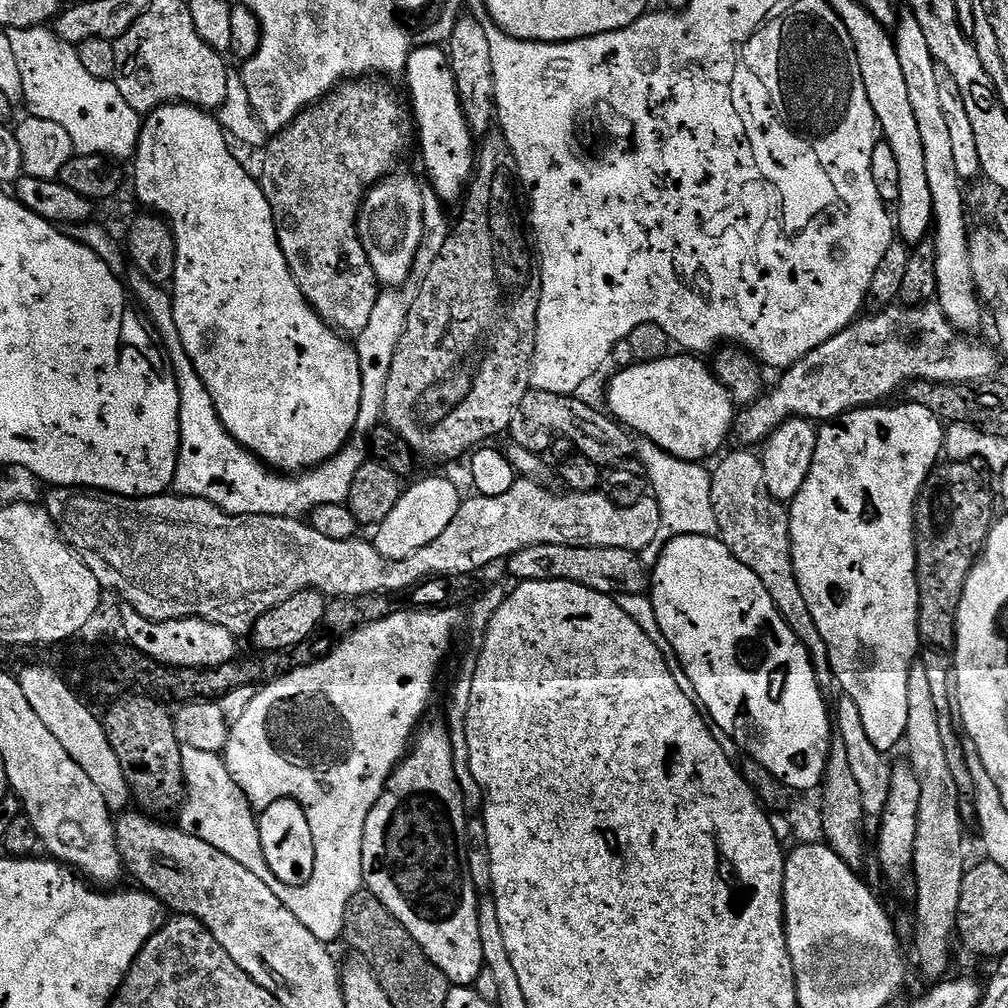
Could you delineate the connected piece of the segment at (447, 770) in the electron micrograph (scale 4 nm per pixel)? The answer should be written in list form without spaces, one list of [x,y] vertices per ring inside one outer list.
[[[447,723],[427,724],[423,725],[422,731],[415,737],[414,743],[409,747],[408,754],[404,757],[402,763],[392,771],[392,776],[386,782],[378,802],[374,802],[373,809],[370,810],[369,817],[366,818],[366,826],[362,834],[364,888],[372,892],[374,898],[378,898],[378,902],[382,902],[382,906],[386,906],[386,910],[390,910],[390,914],[396,921],[402,926],[406,926],[406,930],[412,935],[414,942],[418,942],[418,946],[422,946],[422,950],[434,962],[434,966],[438,966],[438,970],[442,970],[442,974],[446,974],[449,985],[472,986],[475,985],[478,974],[486,965],[484,951],[482,950],[482,938],[478,934],[478,910],[480,909],[478,893],[470,878],[470,870],[466,866],[466,842],[468,841],[466,826],[469,821],[469,817],[464,816],[464,812],[466,812],[466,792],[460,789],[460,780],[456,777],[458,768],[452,753],[452,737],[449,725]]]

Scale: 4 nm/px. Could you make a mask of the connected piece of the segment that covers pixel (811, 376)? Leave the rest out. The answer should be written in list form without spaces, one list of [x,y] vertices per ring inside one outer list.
[[[939,303],[913,304],[911,306],[884,306],[873,316],[861,315],[852,321],[834,338],[822,342],[798,363],[783,369],[780,385],[773,392],[765,391],[760,399],[747,405],[734,421],[734,436],[744,446],[759,445],[793,418],[803,418],[813,422],[831,422],[837,416],[858,408],[879,405],[895,388],[903,389],[914,380],[933,380],[935,384],[972,384],[993,379],[996,373],[995,347],[971,344],[969,337],[955,328],[946,318]]]

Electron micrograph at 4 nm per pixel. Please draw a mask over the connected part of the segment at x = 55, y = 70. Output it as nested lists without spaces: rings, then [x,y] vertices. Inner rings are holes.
[[[51,27],[43,28],[9,28],[10,47],[14,50],[14,62],[22,70],[22,90],[24,104],[31,115],[46,118],[46,122],[58,122],[66,134],[70,134],[73,149],[82,156],[107,156],[113,162],[131,161],[136,155],[136,143],[140,137],[141,113],[136,112],[122,98],[118,86],[112,80],[94,78],[82,67],[73,45],[62,42]]]

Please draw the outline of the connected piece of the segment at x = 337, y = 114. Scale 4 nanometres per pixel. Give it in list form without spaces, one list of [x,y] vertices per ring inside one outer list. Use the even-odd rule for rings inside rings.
[[[353,78],[341,86],[337,86],[324,97],[323,100],[313,104],[311,108],[304,109],[300,115],[296,116],[288,127],[275,133],[267,141],[264,156],[264,173],[259,173],[260,189],[266,194],[270,202],[272,211],[272,221],[276,227],[276,237],[280,243],[282,254],[290,266],[292,276],[296,280],[296,285],[302,290],[302,294],[308,299],[312,308],[327,322],[330,327],[336,329],[341,334],[358,334],[366,330],[366,321],[370,319],[370,313],[374,311],[374,302],[380,297],[381,289],[370,262],[366,258],[366,250],[362,246],[360,237],[356,234],[356,218],[360,215],[360,206],[364,202],[364,196],[368,189],[379,184],[385,176],[393,175],[397,171],[396,163],[400,160],[400,155],[408,148],[408,143],[414,140],[414,117],[409,105],[396,97],[396,92],[391,88],[391,83],[385,82],[380,78]]]

